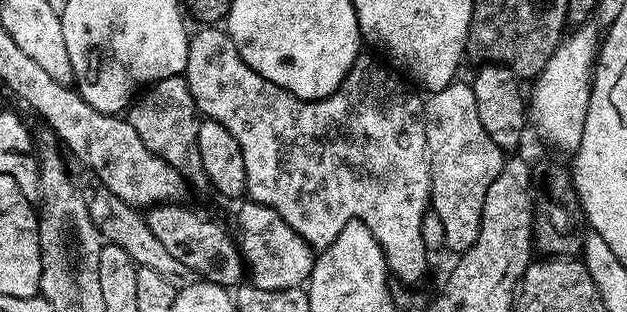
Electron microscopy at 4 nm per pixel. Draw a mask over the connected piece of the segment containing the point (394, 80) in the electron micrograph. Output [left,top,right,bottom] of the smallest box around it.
[185,27,431,287]

